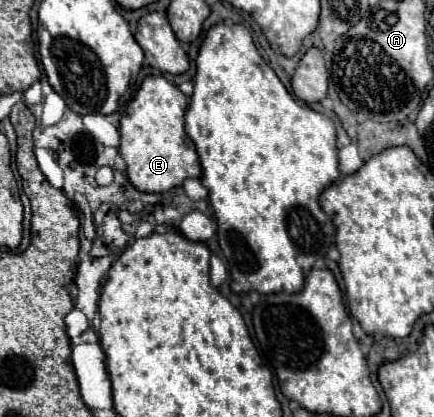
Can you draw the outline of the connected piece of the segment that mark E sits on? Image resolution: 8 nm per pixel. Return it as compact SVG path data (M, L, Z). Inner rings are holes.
M145 76L119 120L119 154L125 160L129 182L141 192L167 192L185 178L199 178L201 164L191 138L183 128L187 96L163 76Z

